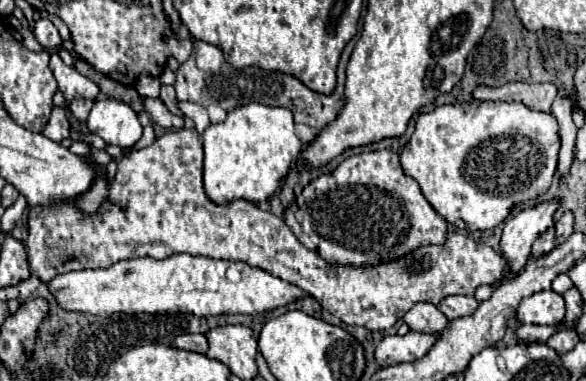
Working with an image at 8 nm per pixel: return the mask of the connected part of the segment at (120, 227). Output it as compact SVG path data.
M184 127L180 131L168 131L158 137L150 147L128 153L120 163L116 177L108 191L108 201L100 205L96 213L84 213L78 205L60 203L48 207L30 207L28 209L28 263L32 275L40 281L48 283L54 273L68 273L80 269L100 269L110 267L112 263L124 259L166 259L176 253L188 255L206 255L214 259L226 261L244 261L252 267L264 269L274 277L280 277L300 289L304 289L310 297L314 297L326 311L340 317L344 323L362 325L370 331L386 331L400 317L406 315L416 303L432 303L436 305L440 299L448 295L474 295L480 285L496 285L500 277L504 277L504 269L508 269L508 261L500 257L492 247L484 243L476 243L466 235L448 233L442 245L422 245L408 255L378 263L378 265L334 265L322 259L316 251L306 249L296 235L288 229L282 217L274 213L258 209L254 203L238 199L232 203L216 205L208 199L202 183L202 139L194 127Z

